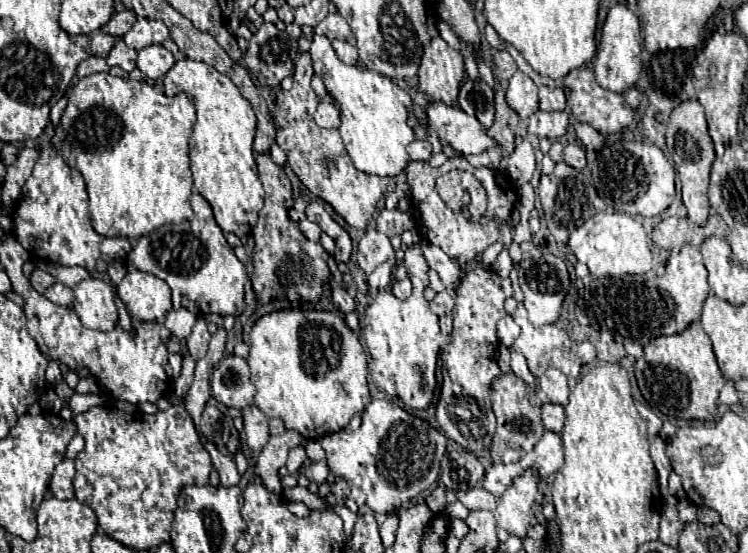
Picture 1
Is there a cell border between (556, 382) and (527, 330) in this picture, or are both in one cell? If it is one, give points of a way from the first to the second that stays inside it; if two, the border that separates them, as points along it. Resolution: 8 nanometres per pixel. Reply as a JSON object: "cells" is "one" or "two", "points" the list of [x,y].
{"cells":"two","points":[[539,377],[543,376],[545,374],[545,371],[547,371],[549,367],[556,367],[557,369],[560,369],[563,373],[565,373]]}

